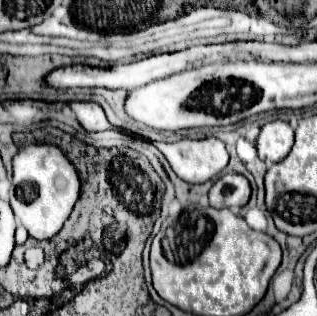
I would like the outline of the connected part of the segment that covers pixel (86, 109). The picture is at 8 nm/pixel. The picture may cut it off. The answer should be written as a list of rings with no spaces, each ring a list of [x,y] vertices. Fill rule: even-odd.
[[[71,102],[69,106],[75,112],[79,124],[87,132],[109,130],[109,122],[107,122],[107,118],[105,118],[105,114],[103,114],[99,104],[95,104],[95,102]]]

